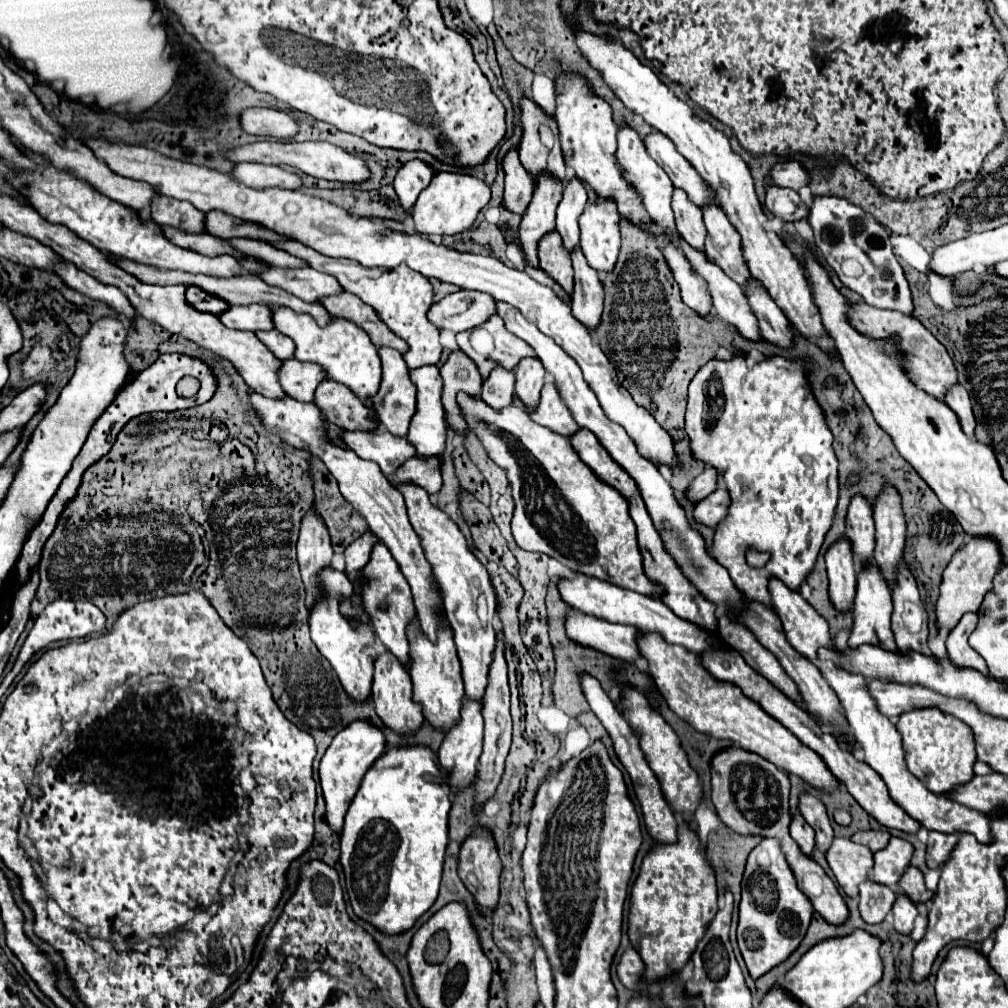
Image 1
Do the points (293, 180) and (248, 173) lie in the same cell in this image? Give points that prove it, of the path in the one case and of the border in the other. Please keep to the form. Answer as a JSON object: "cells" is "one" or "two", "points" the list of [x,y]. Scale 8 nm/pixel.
{"cells":"one","points":[[270,174]]}

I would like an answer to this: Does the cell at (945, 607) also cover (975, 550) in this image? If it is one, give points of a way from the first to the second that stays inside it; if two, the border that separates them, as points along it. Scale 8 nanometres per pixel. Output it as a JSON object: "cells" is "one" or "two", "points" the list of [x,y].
{"cells":"one","points":[[958,577]]}

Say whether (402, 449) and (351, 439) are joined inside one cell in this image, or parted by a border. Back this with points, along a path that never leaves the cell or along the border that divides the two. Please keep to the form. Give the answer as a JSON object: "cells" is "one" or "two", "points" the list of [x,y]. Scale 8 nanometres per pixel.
{"cells":"one","points":[[370,449]]}

